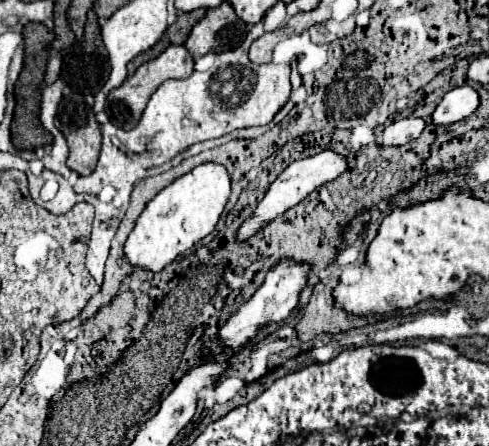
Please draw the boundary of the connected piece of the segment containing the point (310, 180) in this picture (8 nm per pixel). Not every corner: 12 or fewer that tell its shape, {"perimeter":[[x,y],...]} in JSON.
{"perimeter":[[325,149],[293,161],[237,229],[249,241],[347,169]]}

